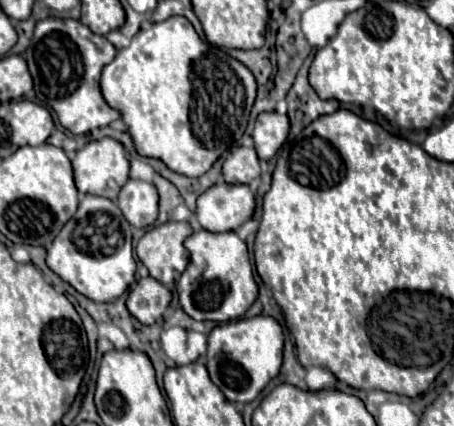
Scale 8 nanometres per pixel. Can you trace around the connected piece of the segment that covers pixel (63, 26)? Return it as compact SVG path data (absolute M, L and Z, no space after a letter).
M49 16L35 26L31 42L33 54L29 54L29 58L25 56L35 82L35 94L45 106L57 112L59 122L73 134L87 134L121 116L105 102L99 88L103 66L115 58L113 46L109 46L109 56L105 54L105 42L103 36L95 36L85 24L71 18Z

